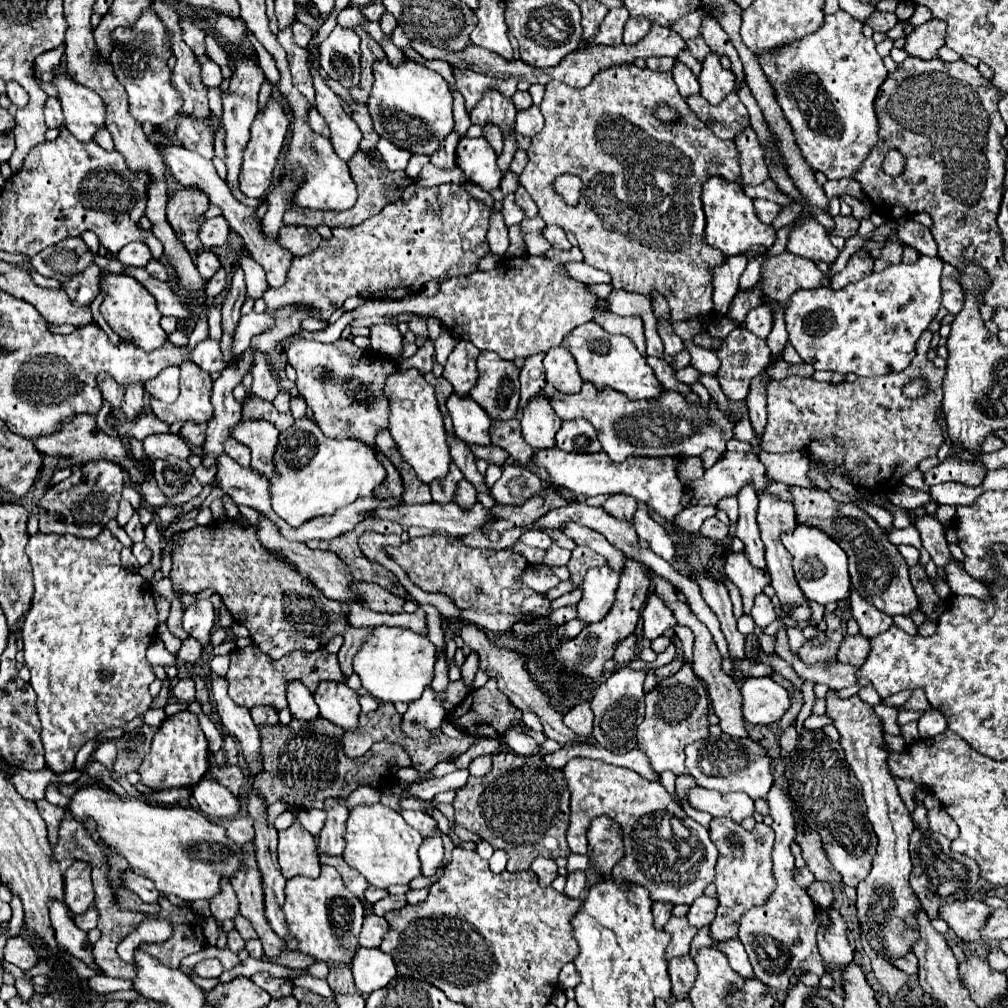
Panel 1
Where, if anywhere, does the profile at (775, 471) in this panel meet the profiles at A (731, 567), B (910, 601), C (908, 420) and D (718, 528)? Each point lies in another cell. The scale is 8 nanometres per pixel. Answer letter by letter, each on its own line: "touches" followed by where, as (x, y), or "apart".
A: apart
B: touches (804, 487)
C: touches (787, 451)
D: apart

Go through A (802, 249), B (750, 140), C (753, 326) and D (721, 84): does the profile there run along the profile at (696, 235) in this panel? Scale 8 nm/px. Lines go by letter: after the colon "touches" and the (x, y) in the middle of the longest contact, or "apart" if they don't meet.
A: apart
B: touches (738, 159)
C: apart
D: apart

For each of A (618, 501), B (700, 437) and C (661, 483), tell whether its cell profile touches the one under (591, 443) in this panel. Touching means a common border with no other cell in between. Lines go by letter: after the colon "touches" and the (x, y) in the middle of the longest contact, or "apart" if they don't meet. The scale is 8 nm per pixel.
A: apart
B: touches (591, 424)
C: touches (576, 452)

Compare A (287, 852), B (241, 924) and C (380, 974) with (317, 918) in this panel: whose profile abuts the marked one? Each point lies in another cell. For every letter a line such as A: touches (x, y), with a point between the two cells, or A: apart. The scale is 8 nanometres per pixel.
A: touches (307, 875)
B: apart
C: touches (352, 956)

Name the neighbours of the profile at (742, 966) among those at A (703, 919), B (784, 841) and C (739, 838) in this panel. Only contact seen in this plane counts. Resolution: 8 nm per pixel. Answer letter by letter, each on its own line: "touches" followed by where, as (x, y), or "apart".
A: apart
B: touches (747, 956)
C: touches (725, 939)

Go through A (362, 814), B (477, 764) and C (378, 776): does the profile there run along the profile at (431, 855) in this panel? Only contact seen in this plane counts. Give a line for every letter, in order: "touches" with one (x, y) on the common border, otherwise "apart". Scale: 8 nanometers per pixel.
A: touches (418, 856)
B: apart
C: apart

